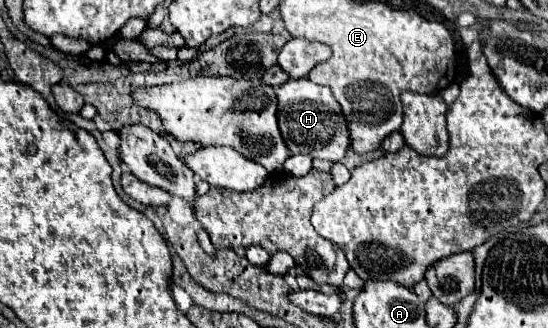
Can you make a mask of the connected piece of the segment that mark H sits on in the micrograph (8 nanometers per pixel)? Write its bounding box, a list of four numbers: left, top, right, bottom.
[276,78,348,162]

